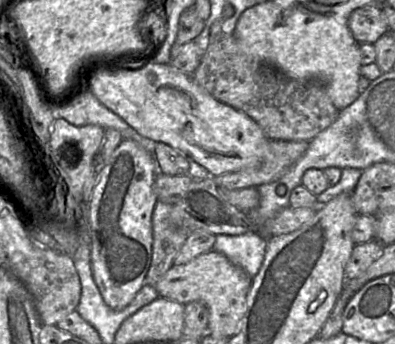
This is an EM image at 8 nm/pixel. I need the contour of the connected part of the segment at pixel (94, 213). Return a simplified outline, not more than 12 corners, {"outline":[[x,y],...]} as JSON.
{"outline":[[123,139],[83,206],[93,278],[120,311],[152,258],[154,156]]}

